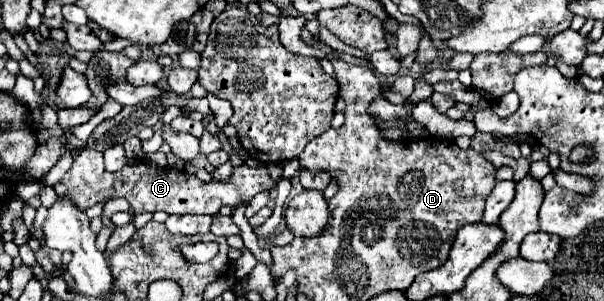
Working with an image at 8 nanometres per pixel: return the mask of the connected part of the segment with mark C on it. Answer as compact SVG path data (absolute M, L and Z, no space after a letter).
M83 148L75 158L73 166L67 174L55 184L55 192L59 196L73 198L73 204L79 210L87 210L97 202L105 202L109 198L127 198L133 206L135 214L141 212L157 212L163 210L167 214L209 214L215 216L221 206L239 206L249 204L249 200L259 192L269 192L277 186L267 172L267 166L249 168L241 164L233 168L233 174L223 182L201 182L195 174L187 174L185 170L175 168L153 168L143 160L137 160L133 166L123 166L119 172L111 174L103 168L103 154L93 148Z

